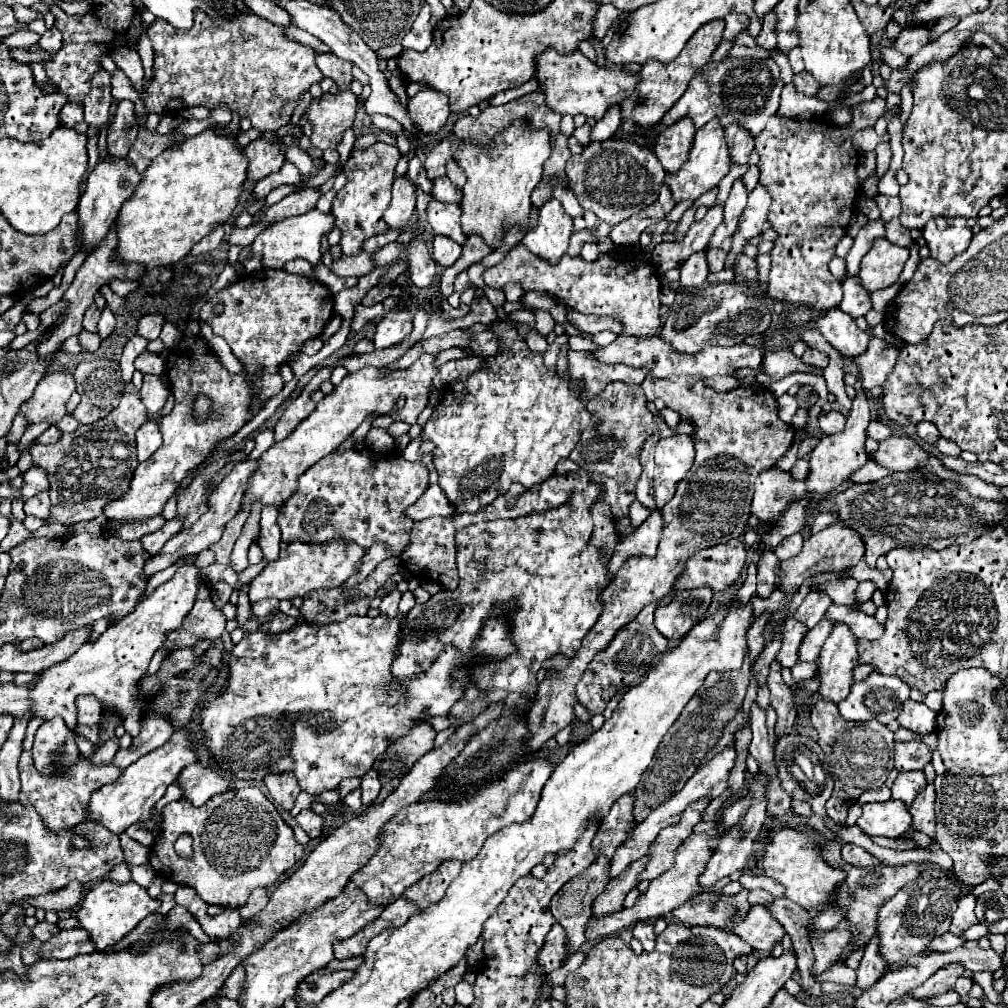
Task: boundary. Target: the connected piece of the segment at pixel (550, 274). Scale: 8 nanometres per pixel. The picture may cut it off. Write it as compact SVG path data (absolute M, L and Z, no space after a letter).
M517 244L497 266L491 266L483 272L483 280L489 288L495 290L503 290L507 284L521 284L523 292L549 292L565 306L571 306L581 314L615 318L623 324L623 334L635 338L655 336L661 324L661 318L657 314L661 306L661 280L655 272L655 264L633 260L621 254L599 254L595 262L587 262L581 256L571 258L565 254L557 266L549 266L545 260L539 260L535 254L529 254L525 246Z

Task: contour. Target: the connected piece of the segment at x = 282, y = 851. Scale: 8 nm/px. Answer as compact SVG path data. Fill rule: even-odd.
M259 788L227 790L223 794L213 796L209 802L205 802L205 806L199 806L199 808L189 806L189 802L185 802L185 800L175 800L163 808L161 816L163 816L163 820L161 820L163 832L151 848L151 856L149 856L151 866L165 880L171 880L177 884L187 884L187 886L195 888L197 894L207 904L217 904L217 906L225 906L225 908L241 908L255 888L273 886L303 856L303 846L295 840L293 830L285 824L285 820L277 812L277 808L265 798L265 794ZM185 832L189 832L193 836L195 854L191 860L179 858L173 850L175 840Z

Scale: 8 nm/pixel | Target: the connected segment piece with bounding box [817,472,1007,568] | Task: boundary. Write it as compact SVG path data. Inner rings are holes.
M917 472L909 474L893 474L879 482L863 482L853 484L849 490L841 492L833 500L819 500L819 512L831 512L837 516L837 522L843 526L855 530L861 540L865 542L865 562L875 568L875 560L883 554L887 554L893 548L945 548L953 542L971 542L973 538L981 536L983 526L993 526L995 522L1001 522L1007 518L1005 504L1003 502L989 502L981 498L973 498L967 490L953 482L945 482L939 478L929 478Z

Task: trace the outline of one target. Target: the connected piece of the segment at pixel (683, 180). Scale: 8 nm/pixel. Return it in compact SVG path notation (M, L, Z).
M713 118L711 122L707 122L705 126L701 126L695 132L695 140L689 152L689 160L681 166L679 172L675 174L667 174L665 176L665 184L671 190L671 196L675 202L683 202L683 200L697 200L701 194L705 194L709 188L717 186L721 182L721 178L727 176L731 168L731 158L729 158L729 150L725 144L725 136L723 136L723 128L719 126L717 118Z

